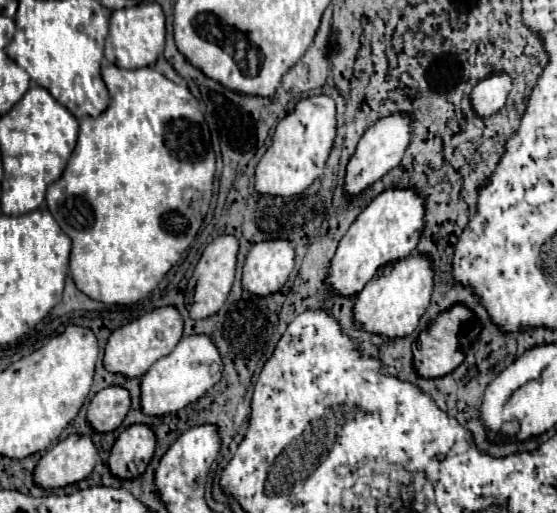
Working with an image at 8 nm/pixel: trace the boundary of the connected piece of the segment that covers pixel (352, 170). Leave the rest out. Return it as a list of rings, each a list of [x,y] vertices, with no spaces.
[[[390,115],[386,119],[376,121],[362,135],[354,155],[348,159],[346,179],[344,179],[344,195],[354,197],[354,195],[362,193],[366,187],[370,187],[374,181],[382,179],[382,175],[386,175],[390,169],[394,169],[400,163],[408,143],[410,143],[410,117],[408,115]]]

